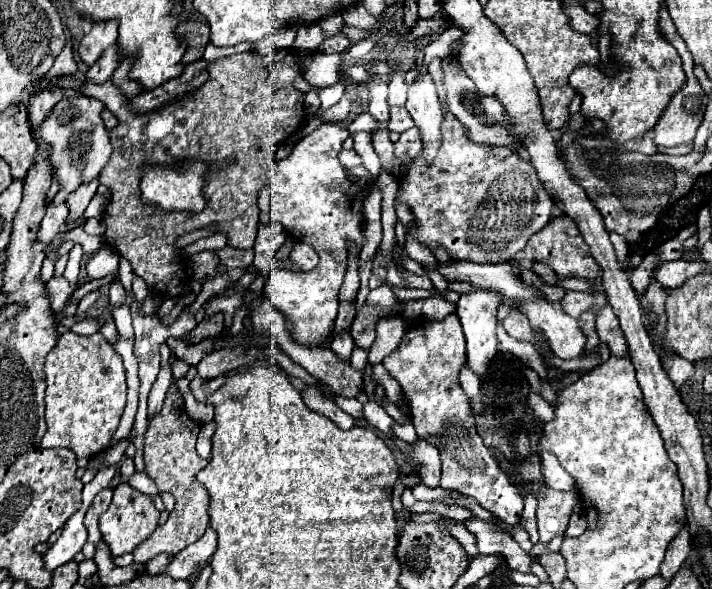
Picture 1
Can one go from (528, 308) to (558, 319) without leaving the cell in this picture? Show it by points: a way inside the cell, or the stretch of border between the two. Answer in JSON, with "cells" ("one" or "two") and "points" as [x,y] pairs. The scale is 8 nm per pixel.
{"cells":"one","points":[[542,315]]}

